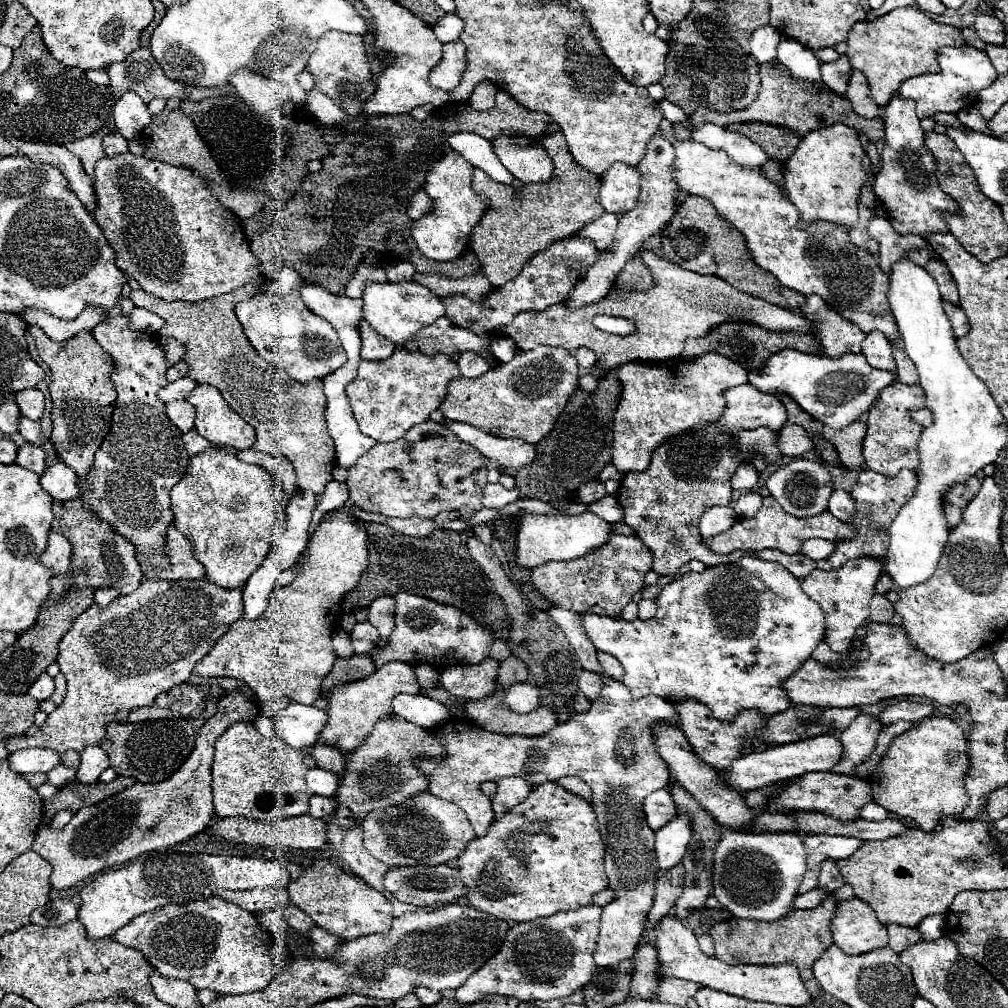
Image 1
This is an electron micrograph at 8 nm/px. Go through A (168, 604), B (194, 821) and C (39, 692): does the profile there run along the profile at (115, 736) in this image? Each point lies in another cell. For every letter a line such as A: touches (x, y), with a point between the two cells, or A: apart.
A: touches (107, 724)
B: touches (187, 756)
C: apart

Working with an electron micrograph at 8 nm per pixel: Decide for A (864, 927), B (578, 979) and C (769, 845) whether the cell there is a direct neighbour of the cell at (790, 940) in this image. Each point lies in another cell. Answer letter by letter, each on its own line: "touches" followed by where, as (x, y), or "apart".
A: touches (831, 923)
B: apart
C: touches (761, 919)

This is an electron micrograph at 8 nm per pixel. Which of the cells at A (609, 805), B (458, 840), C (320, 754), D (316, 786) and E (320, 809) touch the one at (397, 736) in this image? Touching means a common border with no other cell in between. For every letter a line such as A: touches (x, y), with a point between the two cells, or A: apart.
A: touches (430, 758)
B: touches (393, 805)
C: touches (345, 766)
D: touches (337, 787)
E: touches (336, 807)

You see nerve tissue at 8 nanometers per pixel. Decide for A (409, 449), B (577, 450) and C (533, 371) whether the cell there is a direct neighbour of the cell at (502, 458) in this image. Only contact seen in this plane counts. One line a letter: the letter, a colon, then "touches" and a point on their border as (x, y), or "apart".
A: touches (466, 442)
B: touches (531, 462)
C: touches (489, 433)

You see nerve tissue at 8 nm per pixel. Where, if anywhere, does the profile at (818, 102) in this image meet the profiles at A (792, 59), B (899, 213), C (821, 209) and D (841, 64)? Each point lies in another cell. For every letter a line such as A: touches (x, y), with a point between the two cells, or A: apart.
A: touches (797, 80)
B: touches (883, 126)
C: touches (830, 125)
D: touches (834, 91)

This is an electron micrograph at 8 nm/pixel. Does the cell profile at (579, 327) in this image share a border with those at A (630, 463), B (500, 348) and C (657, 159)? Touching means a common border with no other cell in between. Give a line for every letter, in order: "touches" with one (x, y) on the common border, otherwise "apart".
A: touches (649, 360)
B: touches (511, 337)
C: touches (587, 305)

